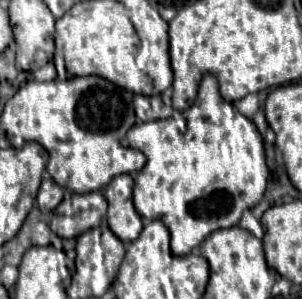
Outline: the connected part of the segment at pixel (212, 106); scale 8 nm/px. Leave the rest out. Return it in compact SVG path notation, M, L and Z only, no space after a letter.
M205 75L202 78L198 90L198 96L201 99L195 101L195 105L187 111L187 119L185 119L185 113L176 111L169 119L159 119L159 121L147 121L147 123L137 123L135 127L131 127L131 131L127 131L125 138L121 144L124 147L130 147L133 149L139 149L145 157L147 157L147 163L145 167L137 173L137 179L135 179L135 187L133 187L133 203L135 203L135 209L141 217L145 219L159 219L167 225L170 233L170 248L175 255L187 255L193 247L197 247L209 233L217 231L217 229L223 229L223 227L233 227L239 223L241 219L241 213L245 209L253 209L261 199L263 199L263 193L265 193L265 185L270 177L270 171L267 163L265 163L265 151L263 151L263 139L255 127L255 123L251 119L247 119L245 115L241 115L231 103L227 103L221 95L219 95L219 85L217 85L217 79L213 75Z

